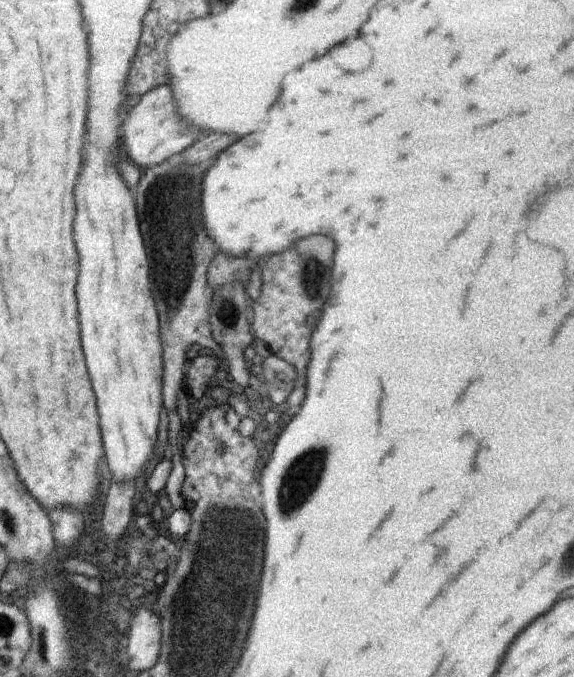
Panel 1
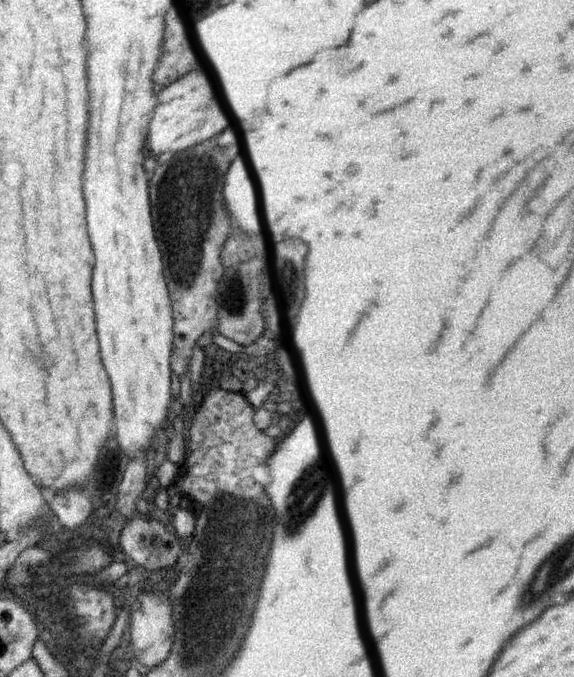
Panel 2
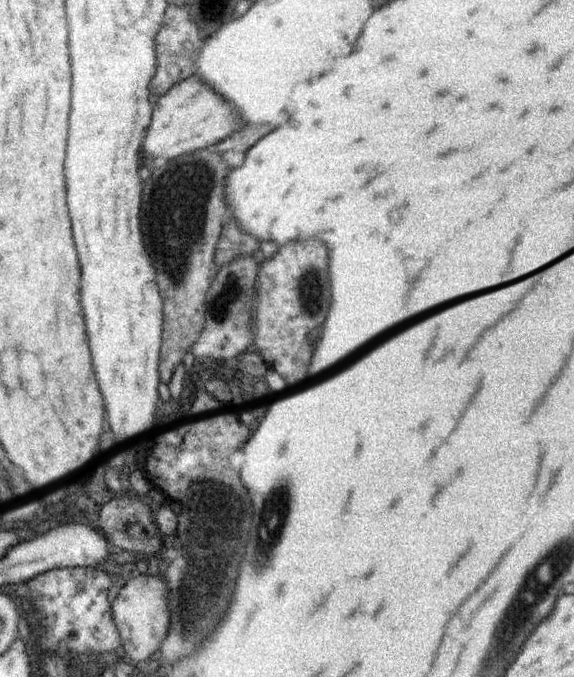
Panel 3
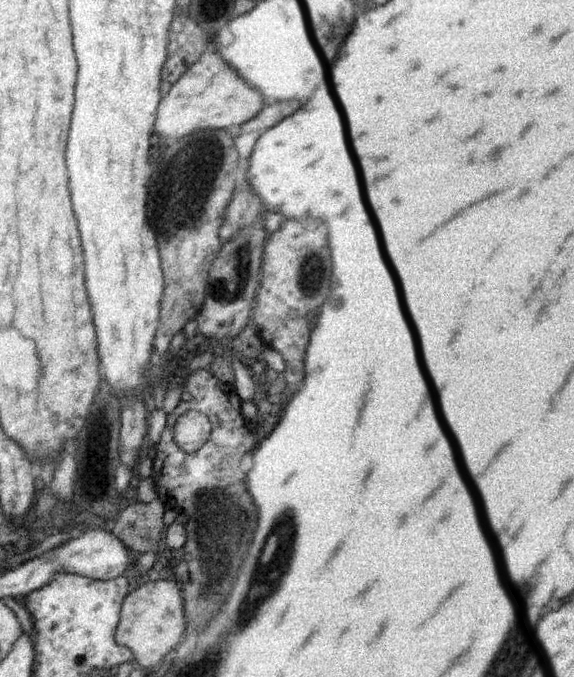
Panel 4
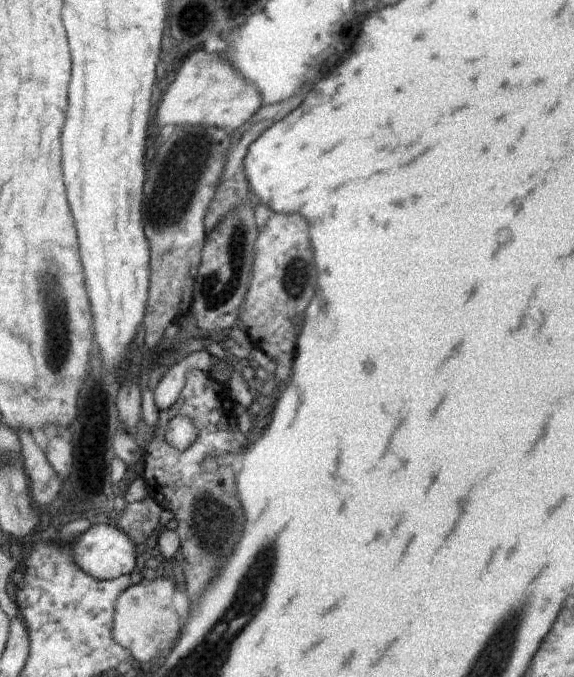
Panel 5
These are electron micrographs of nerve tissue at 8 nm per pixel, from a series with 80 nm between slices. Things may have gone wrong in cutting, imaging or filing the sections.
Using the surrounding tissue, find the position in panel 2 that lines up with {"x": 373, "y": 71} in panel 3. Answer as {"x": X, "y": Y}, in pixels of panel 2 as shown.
{"x": 361, "y": 70}

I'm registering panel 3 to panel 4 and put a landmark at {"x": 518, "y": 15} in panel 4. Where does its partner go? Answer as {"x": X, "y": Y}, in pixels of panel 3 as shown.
{"x": 532, "y": 23}

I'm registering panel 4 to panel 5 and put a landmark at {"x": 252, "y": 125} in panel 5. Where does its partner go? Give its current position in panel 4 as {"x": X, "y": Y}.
{"x": 264, "y": 120}

